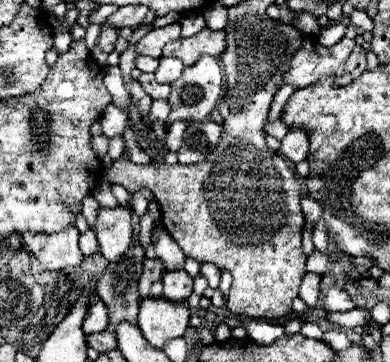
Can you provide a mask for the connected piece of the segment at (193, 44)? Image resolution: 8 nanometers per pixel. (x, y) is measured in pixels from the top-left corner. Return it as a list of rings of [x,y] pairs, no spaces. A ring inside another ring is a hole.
[[[204,28],[189,39],[177,39],[168,43],[162,51],[166,57],[180,58],[186,66],[192,66],[200,56],[220,56],[226,48],[226,32],[214,32]]]

